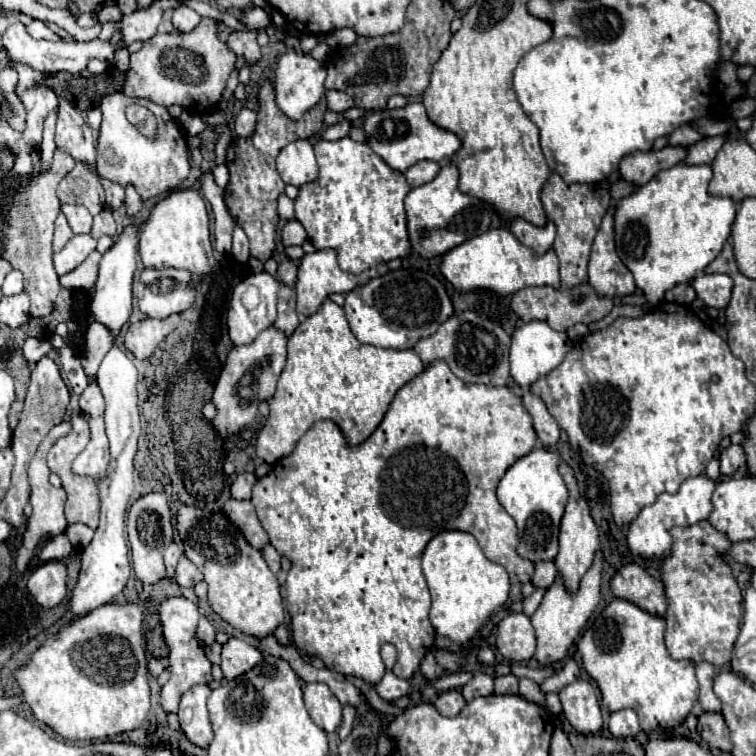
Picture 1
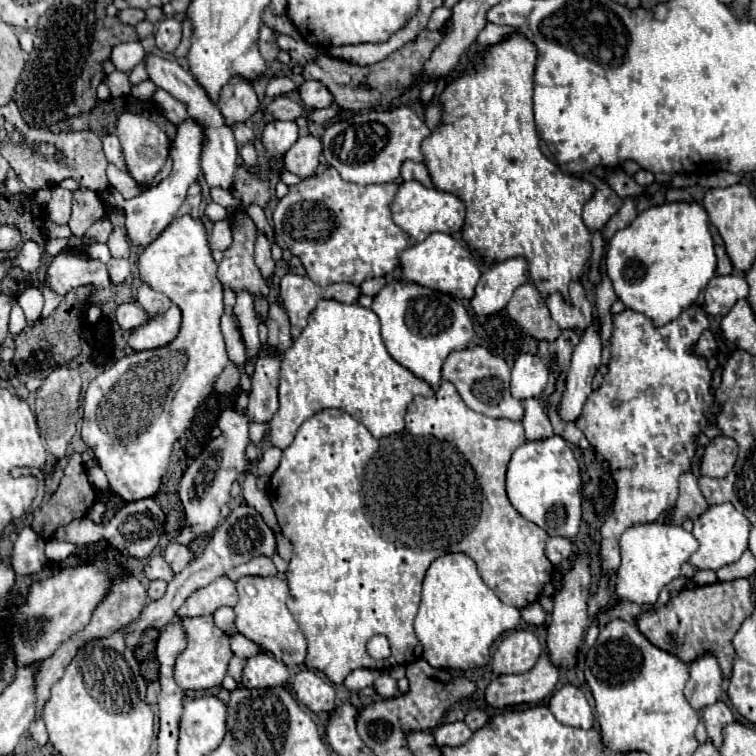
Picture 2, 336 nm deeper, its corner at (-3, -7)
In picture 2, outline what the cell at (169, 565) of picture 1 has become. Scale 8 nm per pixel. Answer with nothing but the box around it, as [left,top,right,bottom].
[148,580,168,600]

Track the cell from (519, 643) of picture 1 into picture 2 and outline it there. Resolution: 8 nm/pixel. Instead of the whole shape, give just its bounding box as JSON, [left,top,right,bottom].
[492,630,542,674]

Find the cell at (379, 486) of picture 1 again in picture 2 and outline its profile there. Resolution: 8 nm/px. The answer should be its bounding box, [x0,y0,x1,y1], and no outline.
[266,382,554,684]

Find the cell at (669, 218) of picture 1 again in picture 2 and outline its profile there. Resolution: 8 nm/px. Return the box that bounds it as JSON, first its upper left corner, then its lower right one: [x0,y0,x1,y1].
[606,202,716,326]

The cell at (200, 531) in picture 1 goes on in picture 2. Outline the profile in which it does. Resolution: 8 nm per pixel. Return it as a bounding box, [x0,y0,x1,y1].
[234,576,306,668]

